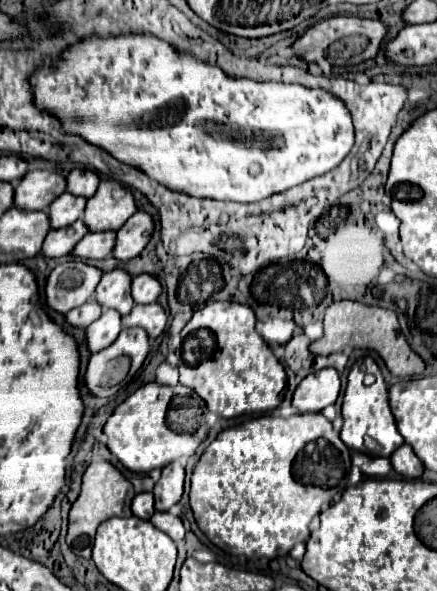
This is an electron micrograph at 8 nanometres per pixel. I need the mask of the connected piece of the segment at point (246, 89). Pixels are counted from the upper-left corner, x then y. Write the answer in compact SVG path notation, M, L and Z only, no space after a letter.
M117 36L117 38L87 38L85 42L79 42L71 50L67 50L57 62L51 66L41 68L35 72L33 80L33 92L35 102L51 114L55 114L63 126L65 132L79 134L87 142L97 144L105 148L111 156L125 164L135 164L143 172L147 172L151 178L159 180L161 184L167 184L171 190L187 192L197 198L217 198L217 200L233 200L233 202L255 202L263 200L275 192L283 192L291 186L303 184L303 180L309 180L311 176L319 176L323 172L329 172L347 156L347 152L353 146L353 124L351 116L339 98L331 96L329 92L317 90L317 88L303 88L299 84L281 84L281 82L255 82L247 78L229 78L223 74L221 68L203 64L201 60L195 60L191 54L179 54L175 48L171 48L167 42L153 38L153 36Z

